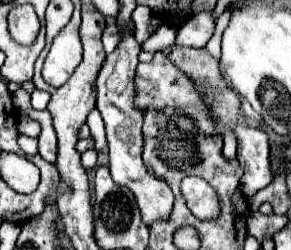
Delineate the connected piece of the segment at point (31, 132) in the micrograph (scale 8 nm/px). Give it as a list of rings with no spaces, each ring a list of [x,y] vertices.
[[[20,116],[18,118],[17,128],[19,133],[33,138],[38,138],[41,132],[40,124],[28,116]]]

